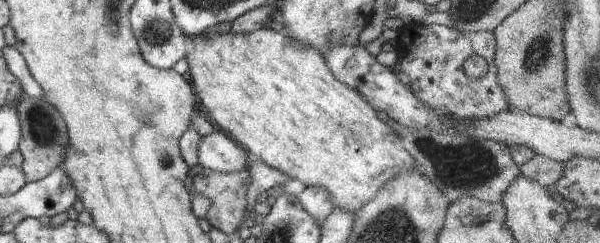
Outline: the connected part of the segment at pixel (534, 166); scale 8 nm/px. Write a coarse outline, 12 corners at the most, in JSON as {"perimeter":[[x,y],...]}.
{"perimeter":[[534,154],[520,174],[553,190],[563,176],[564,163]]}

